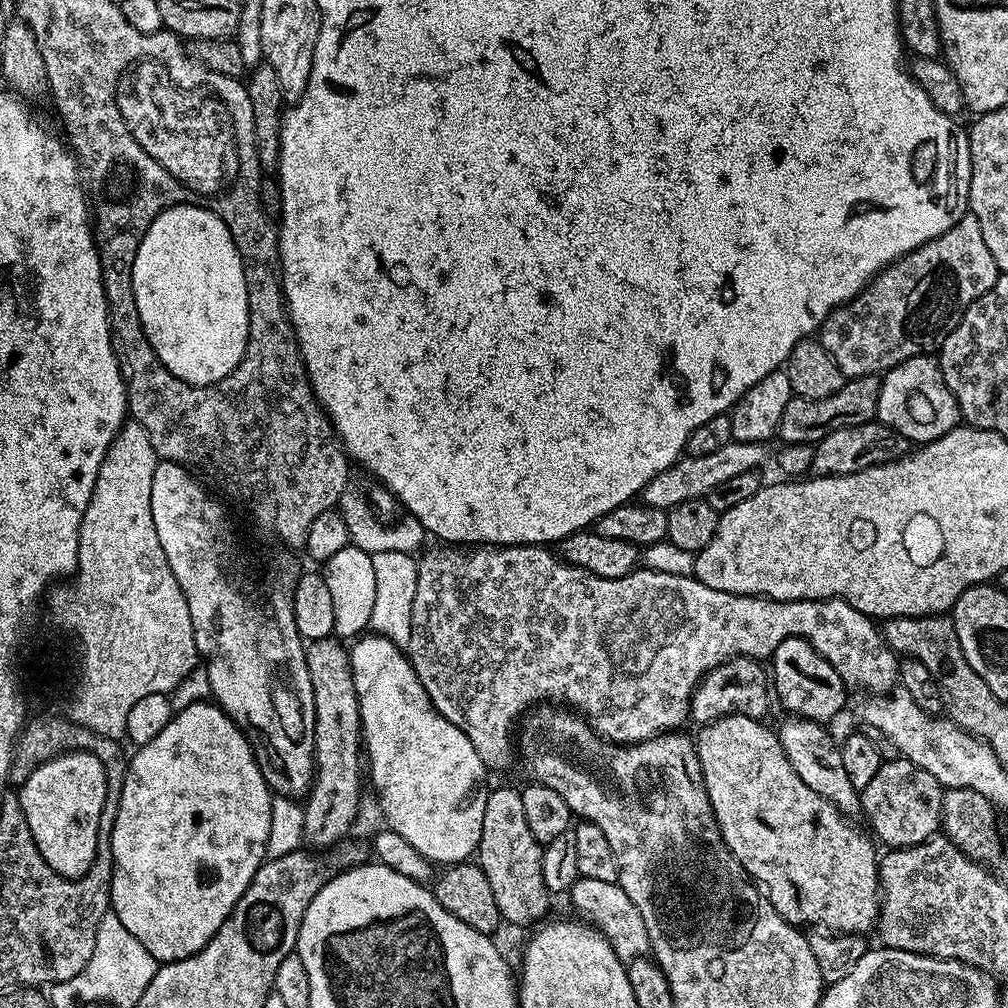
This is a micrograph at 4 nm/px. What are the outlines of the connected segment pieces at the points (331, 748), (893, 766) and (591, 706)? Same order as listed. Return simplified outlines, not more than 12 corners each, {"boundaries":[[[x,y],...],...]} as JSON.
{"boundaries":[[[309,641],[315,774],[304,839],[345,839],[360,808],[351,653]],[[904,757],[861,789],[881,845],[912,848],[942,828],[944,789]],[[544,546],[419,557],[406,655],[485,769],[565,700],[681,727],[797,636],[849,689],[901,661],[845,600],[598,578]]]}

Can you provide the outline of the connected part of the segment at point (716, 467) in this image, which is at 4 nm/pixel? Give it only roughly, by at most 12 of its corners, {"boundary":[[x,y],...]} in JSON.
{"boundary":[[733,439],[681,455],[640,492],[665,510],[703,500],[735,475],[763,469],[767,443]]}

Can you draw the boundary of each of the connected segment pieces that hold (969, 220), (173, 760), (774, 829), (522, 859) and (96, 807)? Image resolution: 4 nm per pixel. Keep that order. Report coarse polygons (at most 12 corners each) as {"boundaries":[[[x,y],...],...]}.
{"boundaries":[[[966,214],[824,319],[845,378],[935,353],[1000,268]],[[188,704],[128,760],[112,903],[198,954],[266,859],[244,732]],[[764,720],[695,733],[719,839],[786,922],[867,934],[877,845]],[[493,787],[476,863],[505,923],[544,918],[543,845],[521,789]],[[60,753],[17,796],[43,860],[68,880],[96,860],[101,759]]]}

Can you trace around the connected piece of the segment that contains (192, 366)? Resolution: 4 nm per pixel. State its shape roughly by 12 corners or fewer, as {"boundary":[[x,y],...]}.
{"boundary":[[197,203],[147,228],[140,326],[194,388],[248,345],[241,247]]}

